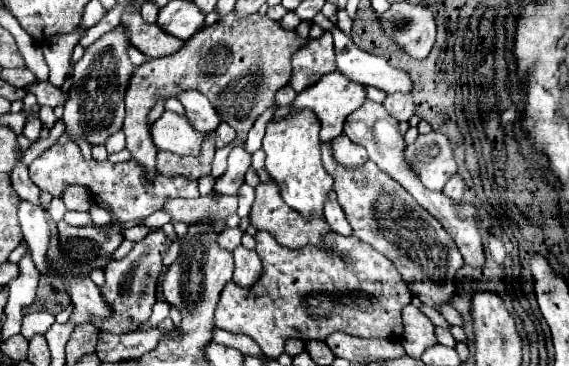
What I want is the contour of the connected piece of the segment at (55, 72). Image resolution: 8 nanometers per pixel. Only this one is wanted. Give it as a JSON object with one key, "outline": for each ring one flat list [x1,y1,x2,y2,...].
{"outline":[[74,30,74,32,66,32,66,34,54,34,42,44,44,58,50,66,50,78,48,80,58,88,64,84,66,76,70,74,72,50,78,44,78,38,80,38,80,32]]}

